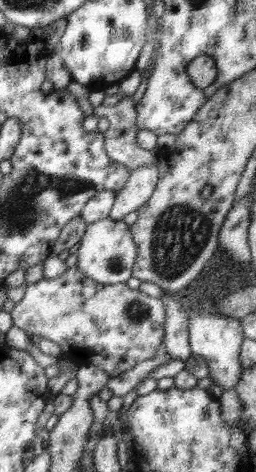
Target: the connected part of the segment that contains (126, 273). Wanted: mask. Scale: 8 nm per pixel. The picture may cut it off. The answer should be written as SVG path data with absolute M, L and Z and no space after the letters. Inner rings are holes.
M105 217L87 224L85 234L79 243L77 267L86 277L101 284L126 283L132 277L137 246L131 237L130 226L122 219Z

